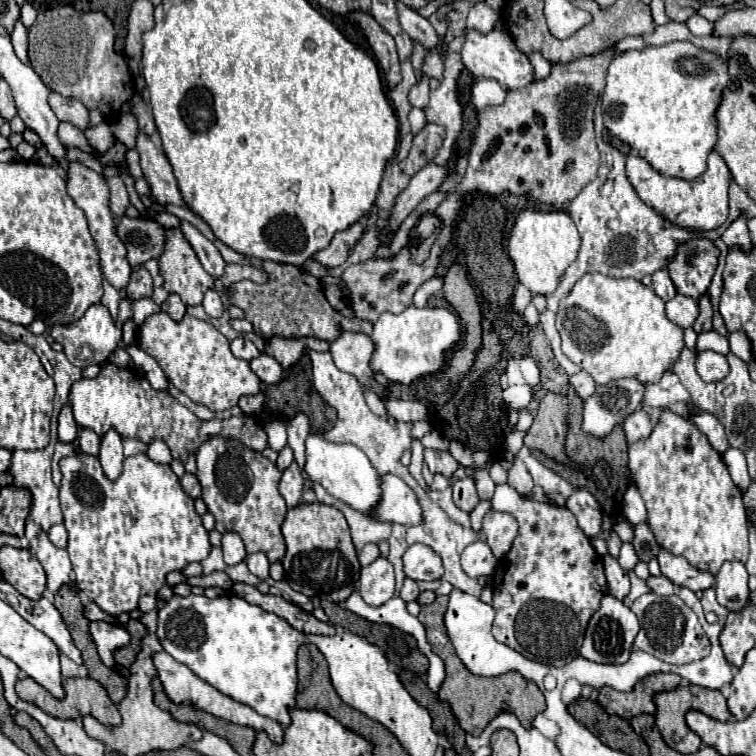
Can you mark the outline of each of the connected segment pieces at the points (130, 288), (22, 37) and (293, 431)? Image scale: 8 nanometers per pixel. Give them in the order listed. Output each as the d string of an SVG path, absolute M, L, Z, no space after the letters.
M141 266L137 270L133 270L133 276L127 284L127 298L129 300L139 300L139 298L145 298L145 296L151 296L153 294L153 280L151 280L151 274Z
M17 22L17 28L15 28L13 36L11 36L11 42L13 42L15 54L17 54L23 62L27 62L27 28L25 28L21 22Z
M295 414L289 422L287 422L287 436L289 436L289 448L295 452L295 462L299 464L299 468L303 470L305 466L305 438L309 436L311 426L305 414Z

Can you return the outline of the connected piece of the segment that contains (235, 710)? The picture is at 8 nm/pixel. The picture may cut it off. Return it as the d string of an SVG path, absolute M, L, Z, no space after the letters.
M157 652L153 656L153 662L155 662L155 668L159 672L159 680L163 682L163 688L167 692L169 700L173 700L175 704L189 704L189 706L199 708L199 710L205 710L205 712L209 712L209 714L213 714L217 718L223 718L227 722L233 722L233 724L239 724L239 726L249 726L249 728L253 728L257 732L265 730L273 742L277 742L277 744L283 742L283 728L281 728L279 722L275 722L271 718L265 718L265 716L257 714L253 708L249 708L249 706L245 706L241 702L235 702L233 698L221 694L217 688L213 688L211 684L207 684L205 680L201 680L199 676L195 676L185 664L177 662L167 652Z

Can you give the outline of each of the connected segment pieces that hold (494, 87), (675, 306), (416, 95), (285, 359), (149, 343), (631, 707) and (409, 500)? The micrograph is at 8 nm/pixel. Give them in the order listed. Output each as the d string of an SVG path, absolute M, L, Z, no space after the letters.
M477 80L473 84L473 92L471 92L471 102L475 104L477 110L483 110L487 106L499 106L505 102L507 92L495 82L495 80Z
M677 294L673 300L667 302L667 318L681 328L691 328L697 316L699 316L699 306L697 300L691 296Z
M423 78L417 86L411 88L409 102L413 106L417 106L417 108L425 108L427 106L427 102L429 102L429 82L427 82L427 78Z
M273 336L265 342L265 354L281 362L285 370L291 368L301 358L305 348L325 352L329 350L329 342L323 342L317 338L281 338L281 336Z
M165 312L147 316L137 328L137 344L157 360L177 390L213 412L237 406L241 396L251 396L261 390L255 372L249 368L249 362L231 354L229 340L209 322L189 314L185 314L181 322L175 322Z
M651 674L641 680L631 692L619 692L615 688L601 688L599 704L607 710L607 714L617 714L625 720L639 716L643 712L655 714L653 696L657 692L675 690L681 684L679 674Z
M381 476L381 498L371 510L371 518L397 524L421 524L421 506L413 490L397 476Z

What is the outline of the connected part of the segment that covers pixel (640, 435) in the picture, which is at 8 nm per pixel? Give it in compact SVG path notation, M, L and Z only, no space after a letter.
M641 408L635 410L633 414L629 414L623 422L623 432L625 432L625 438L629 444L649 438L651 430L653 430L653 424L651 424L647 412L643 412Z

